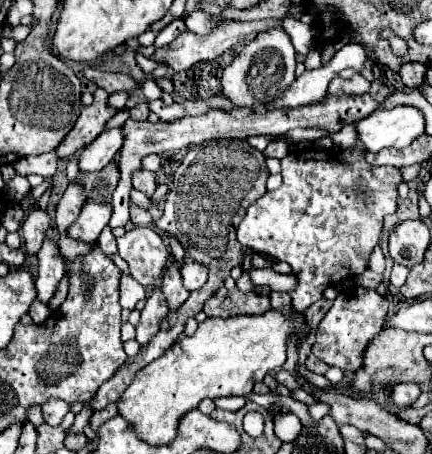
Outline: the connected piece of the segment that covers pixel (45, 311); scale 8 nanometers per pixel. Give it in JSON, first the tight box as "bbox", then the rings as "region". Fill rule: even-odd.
{"bbox":[29,300,51,324],"region":[[[35,300],[35,302],[31,304],[29,316],[33,318],[33,322],[35,322],[35,324],[43,324],[43,322],[49,318],[49,314],[51,314],[51,310],[49,310],[49,308],[45,308],[39,300]]]}

